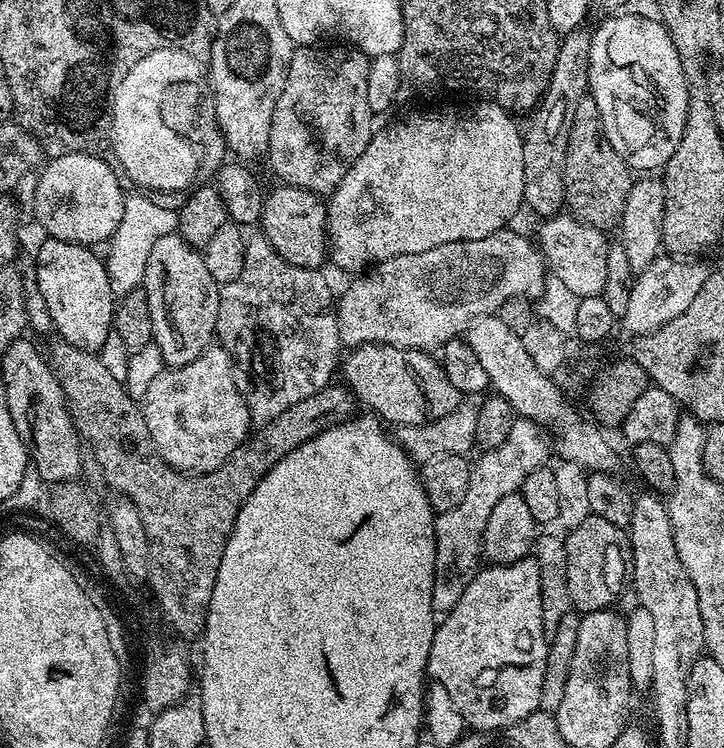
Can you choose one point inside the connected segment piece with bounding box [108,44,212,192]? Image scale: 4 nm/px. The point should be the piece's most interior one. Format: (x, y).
(149, 154)

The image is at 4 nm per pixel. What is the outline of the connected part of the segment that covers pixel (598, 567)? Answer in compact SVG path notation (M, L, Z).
M591 515L586 518L586 522L582 522L582 526L574 526L563 537L563 542L566 546L566 586L570 590L573 609L581 614L597 612L603 608L611 609L624 584L626 588L626 581L630 576L630 545L627 531L605 522L603 518Z

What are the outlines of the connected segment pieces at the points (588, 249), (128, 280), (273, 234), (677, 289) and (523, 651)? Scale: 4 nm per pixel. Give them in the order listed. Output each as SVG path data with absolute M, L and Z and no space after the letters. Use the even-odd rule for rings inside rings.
M571 214L547 217L540 228L538 248L547 271L557 276L569 290L581 296L598 296L606 286L607 252L609 238L601 229L578 222Z
M129 191L124 197L124 209L122 210L122 222L120 229L112 235L110 247L112 247L112 257L107 257L108 277L112 280L112 291L116 294L123 294L141 287L146 274L146 262L150 259L150 250L154 246L154 242L158 242L158 238L166 238L173 235L178 228L178 212L175 207L163 208L160 204L155 204L151 200L151 195L142 194L139 196L136 192Z
M280 184L264 198L264 209L260 215L259 231L278 250L278 254L288 264L303 268L321 267L324 255L329 255L328 205L317 193Z
M660 254L656 260L650 262L645 269L631 281L629 287L629 304L626 306L626 312L622 317L622 328L628 331L632 336L645 336L647 332L653 332L662 327L666 322L670 322L674 318L678 318L678 314L682 314L682 310L686 310L686 306L694 302L698 294L704 288L705 278L707 276L707 267L702 267L698 262L693 262L688 258L677 258L671 254Z
M536 559L484 566L476 573L474 582L466 586L462 598L458 598L458 606L437 623L427 675L444 687L446 694L450 694L454 710L462 714L469 729L498 732L501 728L522 722L539 709L548 641L542 626L542 586L538 582Z

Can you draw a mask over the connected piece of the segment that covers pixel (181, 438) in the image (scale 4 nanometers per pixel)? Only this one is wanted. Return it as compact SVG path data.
M210 346L194 362L177 368L165 367L146 389L142 401L142 411L146 418L146 430L150 430L152 444L157 454L172 468L189 474L207 474L220 468L234 450L249 439L253 427L252 416L240 393L238 373L228 357L228 351L219 346Z

